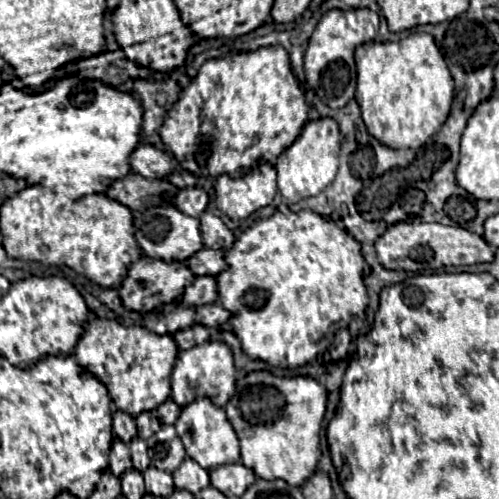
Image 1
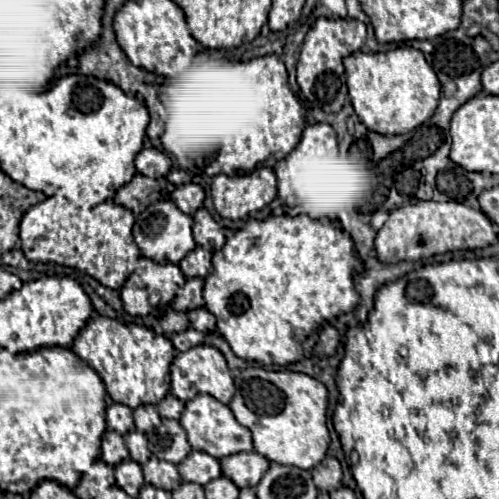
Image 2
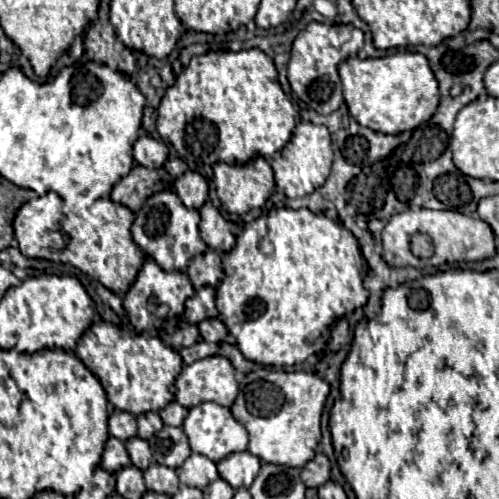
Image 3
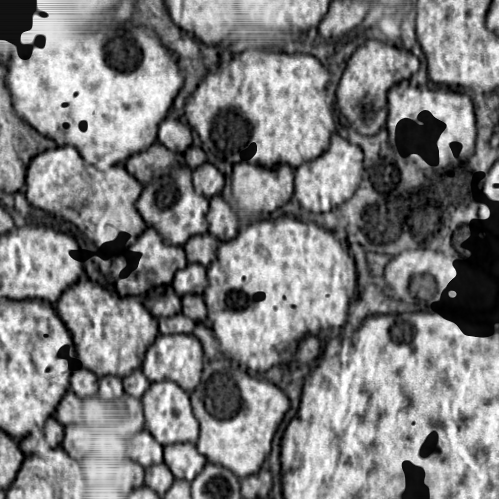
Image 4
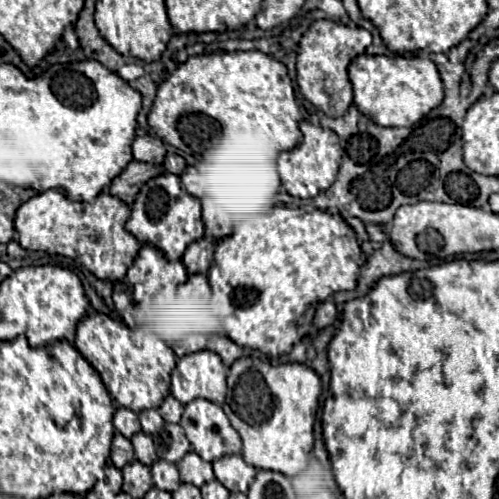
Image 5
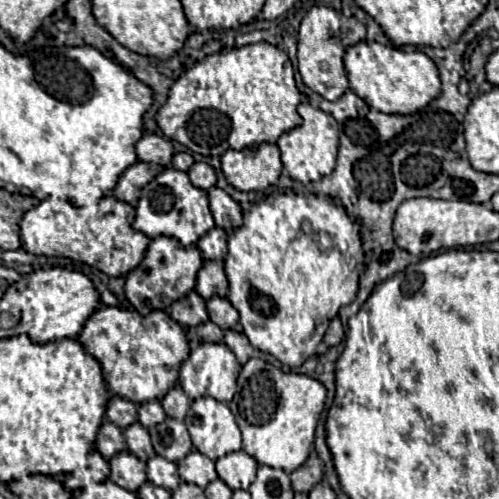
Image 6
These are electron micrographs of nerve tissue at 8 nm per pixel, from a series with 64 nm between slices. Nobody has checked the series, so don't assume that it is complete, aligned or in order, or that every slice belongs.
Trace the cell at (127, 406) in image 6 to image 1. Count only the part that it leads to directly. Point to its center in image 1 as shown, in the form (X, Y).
(125, 426)

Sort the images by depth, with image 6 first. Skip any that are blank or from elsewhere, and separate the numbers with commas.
6, 5, 4, 3, 2, 1

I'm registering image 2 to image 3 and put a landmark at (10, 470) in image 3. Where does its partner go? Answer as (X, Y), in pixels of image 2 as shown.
(9, 458)

